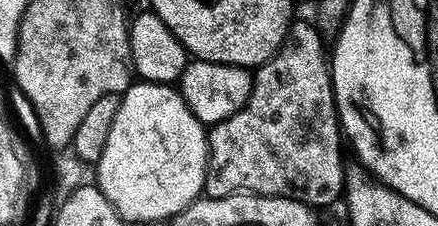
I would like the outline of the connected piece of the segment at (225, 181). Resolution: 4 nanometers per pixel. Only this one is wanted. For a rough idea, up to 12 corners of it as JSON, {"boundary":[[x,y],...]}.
{"boundary":[[292,22],[207,131],[206,198],[320,209],[344,144],[320,28]]}

